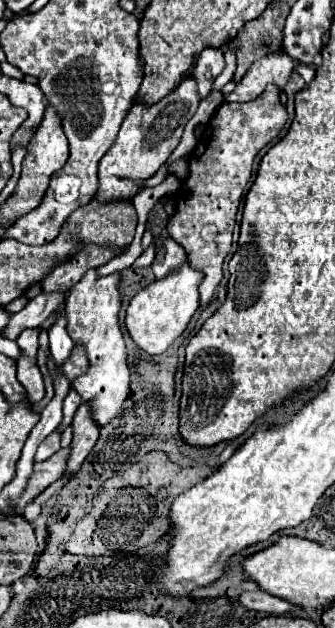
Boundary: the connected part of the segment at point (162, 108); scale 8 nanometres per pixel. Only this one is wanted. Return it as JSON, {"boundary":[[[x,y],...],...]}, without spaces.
{"boundary":[[[192,75],[186,77],[168,97],[164,97],[154,105],[144,105],[142,101],[138,101],[126,115],[114,145],[100,159],[98,165],[100,187],[96,199],[106,199],[106,201],[132,199],[140,191],[140,181],[152,177],[160,169],[160,165],[170,157],[170,153],[176,149],[184,125],[196,113],[198,103],[200,103],[198,85]]]}

